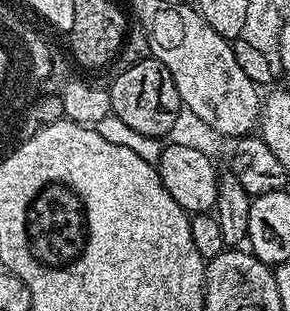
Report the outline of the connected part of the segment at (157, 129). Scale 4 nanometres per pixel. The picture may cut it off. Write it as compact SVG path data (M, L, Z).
M151 55L144 57L135 67L123 71L123 75L112 78L108 86L112 116L123 119L131 131L139 131L139 135L164 138L164 133L169 133L177 125L177 116L183 113L181 96L175 87L175 79Z

